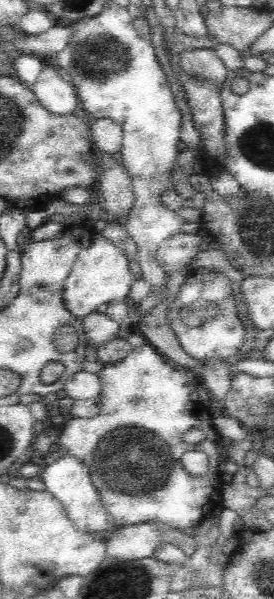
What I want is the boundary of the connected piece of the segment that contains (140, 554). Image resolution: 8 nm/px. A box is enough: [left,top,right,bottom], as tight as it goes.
[107,524,162,561]

